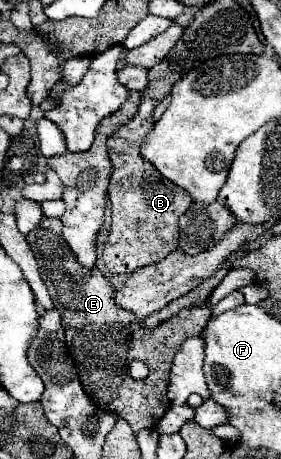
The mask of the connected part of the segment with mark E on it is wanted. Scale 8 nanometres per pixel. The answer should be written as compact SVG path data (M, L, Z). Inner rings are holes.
M44 218L40 226L26 236L26 240L36 254L40 276L50 292L50 298L56 302L56 310L62 316L66 344L74 358L84 390L90 394L94 404L116 410L134 432L140 428L154 428L170 406L166 390L170 382L172 360L182 348L184 340L202 334L212 310L208 306L186 308L156 328L144 328L144 322L134 312L128 312L114 302L116 290L110 280L96 266L86 270L76 260L76 254L62 236L60 220ZM132 360L148 364L150 374L144 380L134 380L130 376L128 364Z

